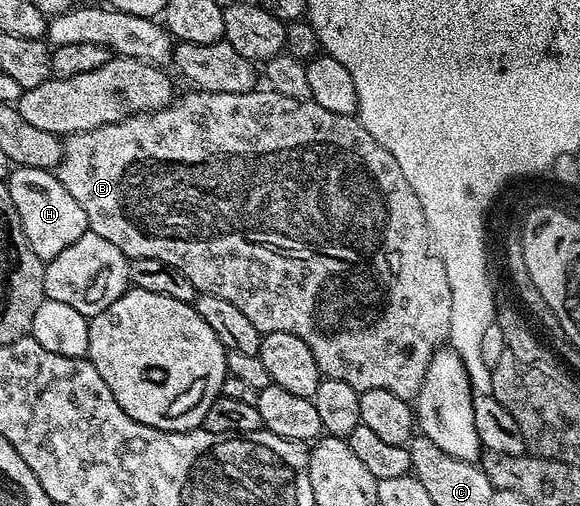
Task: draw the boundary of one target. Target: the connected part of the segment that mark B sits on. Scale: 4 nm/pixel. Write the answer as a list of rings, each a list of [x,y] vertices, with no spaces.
[[[267,87],[234,95],[188,92],[192,93],[186,94],[181,101],[180,98],[173,100],[165,109],[136,113],[118,123],[69,133],[63,138],[64,154],[58,166],[58,176],[62,187],[74,195],[78,207],[86,211],[89,230],[114,243],[114,247],[129,259],[162,259],[162,263],[178,267],[178,271],[182,271],[200,293],[218,295],[218,299],[234,303],[234,307],[238,307],[238,311],[242,311],[262,335],[278,331],[298,335],[298,339],[310,347],[314,363],[318,363],[324,377],[342,379],[342,383],[350,383],[359,394],[381,389],[411,402],[420,394],[430,359],[449,340],[454,295],[450,291],[450,279],[446,279],[448,269],[439,253],[434,251],[432,232],[428,230],[422,203],[418,203],[414,187],[406,183],[398,159],[394,159],[394,155],[390,155],[390,151],[386,151],[386,147],[382,147],[355,116],[334,115],[334,111],[326,111],[326,107],[311,99],[286,99],[286,95],[273,93]]]

